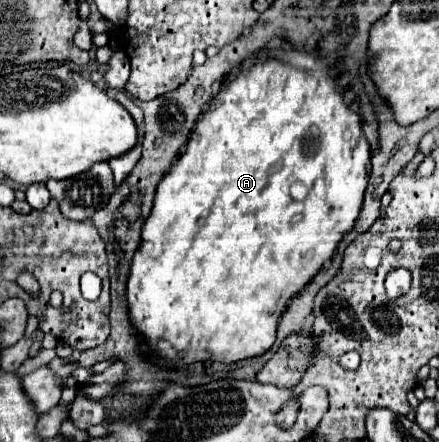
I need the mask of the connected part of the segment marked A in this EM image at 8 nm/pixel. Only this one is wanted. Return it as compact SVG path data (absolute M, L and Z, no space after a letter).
M278 49L276 53L282 53L280 57L286 57L286 63L278 59L268 59L268 61L258 59L248 71L240 73L210 101L208 111L198 119L190 135L186 151L178 157L178 161L170 167L170 171L160 181L154 197L154 207L142 227L142 243L136 255L132 257L134 265L130 265L130 275L126 285L128 315L134 329L146 341L148 349L166 361L176 359L174 349L178 353L186 353L180 355L182 361L178 359L178 363L186 367L204 361L236 363L242 359L264 355L276 341L276 325L286 309L286 303L308 281L312 281L312 277L326 265L326 261L332 259L338 243L354 227L354 221L358 219L362 197L368 185L368 171L370 171L370 145L360 127L362 119L342 101L342 95L336 89L336 81L328 77L328 67L324 59L296 49L292 51Z

